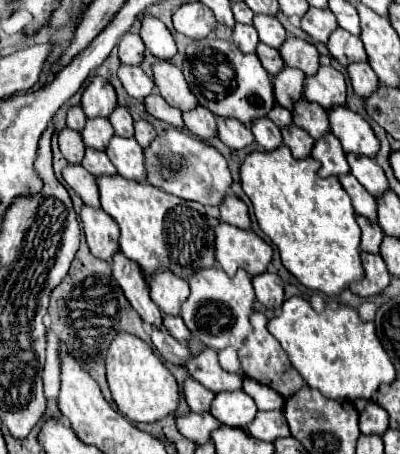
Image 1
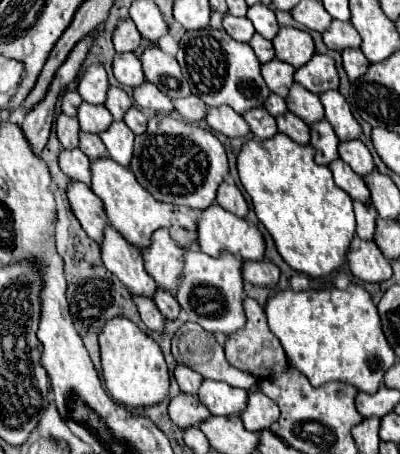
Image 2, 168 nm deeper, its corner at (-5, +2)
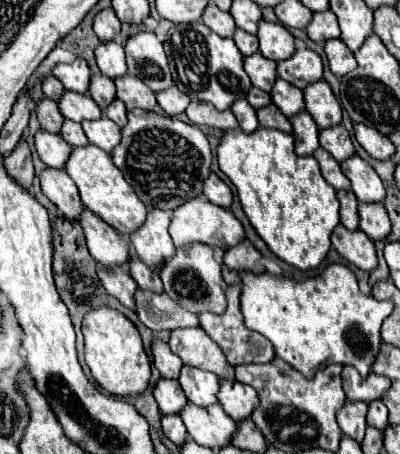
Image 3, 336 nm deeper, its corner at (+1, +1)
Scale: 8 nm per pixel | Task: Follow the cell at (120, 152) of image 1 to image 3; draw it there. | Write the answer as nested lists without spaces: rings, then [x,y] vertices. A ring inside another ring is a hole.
[[[101,117],[97,121],[83,121],[81,127],[83,127],[89,143],[101,147],[109,155],[121,143],[121,129],[107,117]]]

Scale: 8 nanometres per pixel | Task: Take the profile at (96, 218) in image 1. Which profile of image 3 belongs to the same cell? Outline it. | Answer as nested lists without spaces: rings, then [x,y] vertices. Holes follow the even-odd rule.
[[[45,169],[41,173],[41,189],[71,221],[77,221],[81,211],[85,211],[83,201],[77,195],[77,185],[73,185],[73,179],[65,171]]]

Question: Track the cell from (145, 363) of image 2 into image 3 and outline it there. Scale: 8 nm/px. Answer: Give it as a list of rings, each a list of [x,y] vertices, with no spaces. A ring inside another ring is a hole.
[[[93,309],[83,321],[85,335],[85,363],[91,369],[93,379],[111,395],[129,397],[141,395],[151,381],[151,363],[143,349],[137,327],[115,309]]]

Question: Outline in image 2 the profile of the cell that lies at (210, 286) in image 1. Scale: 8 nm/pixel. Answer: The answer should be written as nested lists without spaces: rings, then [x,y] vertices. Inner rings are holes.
[[[187,252],[185,266],[179,278],[177,302],[183,310],[189,312],[189,320],[199,324],[209,332],[223,332],[231,334],[245,326],[245,312],[243,312],[243,276],[241,276],[241,258],[231,256],[229,252],[221,252],[221,256],[211,258],[203,252]]]

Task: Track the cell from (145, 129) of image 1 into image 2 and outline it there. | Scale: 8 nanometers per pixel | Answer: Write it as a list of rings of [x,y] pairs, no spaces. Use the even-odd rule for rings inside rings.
[[[129,108],[127,114],[125,114],[125,124],[133,130],[133,134],[143,134],[145,132],[145,124],[147,124],[147,118],[137,110],[137,108]]]

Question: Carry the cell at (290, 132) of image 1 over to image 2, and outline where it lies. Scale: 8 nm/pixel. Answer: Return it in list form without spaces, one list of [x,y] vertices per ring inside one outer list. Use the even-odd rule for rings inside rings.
[[[287,112],[283,116],[277,116],[277,130],[287,134],[291,140],[299,142],[299,144],[309,144],[309,126],[299,120],[295,114]]]

